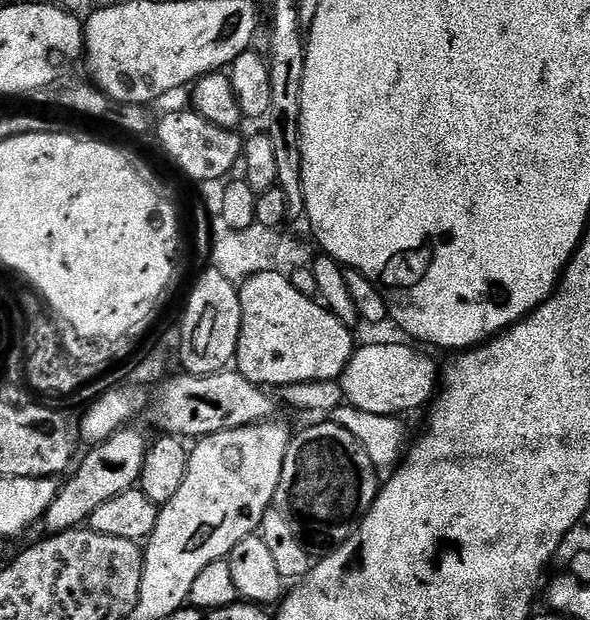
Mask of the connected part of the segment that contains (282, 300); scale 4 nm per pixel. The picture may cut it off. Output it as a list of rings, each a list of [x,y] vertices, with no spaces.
[[[261,271],[251,275],[240,283],[237,295],[241,305],[237,373],[262,388],[340,379],[355,349],[352,329],[320,301],[303,296],[288,274]]]

